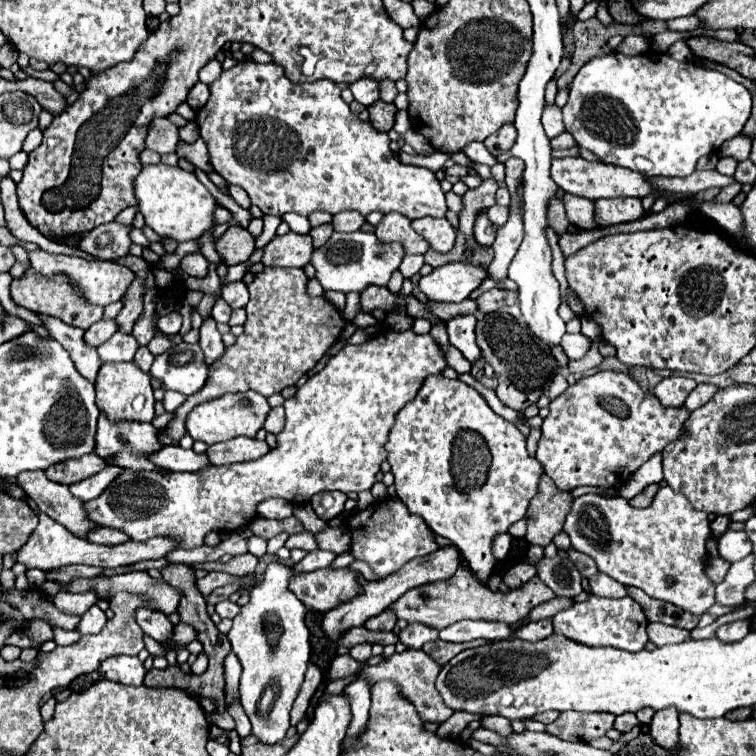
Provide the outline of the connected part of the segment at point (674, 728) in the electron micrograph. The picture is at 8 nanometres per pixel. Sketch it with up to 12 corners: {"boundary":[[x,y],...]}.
{"boundary":[[676,708],[654,714],[650,736],[668,750],[678,744]]}

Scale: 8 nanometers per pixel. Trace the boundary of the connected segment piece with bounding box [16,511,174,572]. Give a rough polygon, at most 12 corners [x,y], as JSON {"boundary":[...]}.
{"boundary":[[40,511],[16,552],[26,568],[118,568],[164,558],[172,540],[98,546]]}

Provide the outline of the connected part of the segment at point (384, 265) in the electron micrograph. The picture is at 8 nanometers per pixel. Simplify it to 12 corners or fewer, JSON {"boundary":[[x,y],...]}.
{"boundary":[[334,232],[312,252],[324,290],[386,286],[400,244]]}

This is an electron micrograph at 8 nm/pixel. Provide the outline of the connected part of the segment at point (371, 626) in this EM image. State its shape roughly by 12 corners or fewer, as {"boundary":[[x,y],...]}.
{"boundary":[[388,610],[366,620],[370,632],[390,632],[396,618]]}

